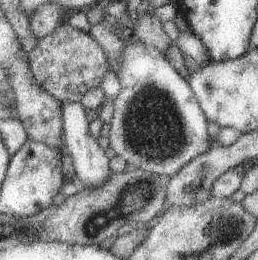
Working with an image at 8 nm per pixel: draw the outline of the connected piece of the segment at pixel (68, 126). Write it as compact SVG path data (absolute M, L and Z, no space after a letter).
M80 101L61 104L60 108L63 150L72 158L76 184L84 190L98 188L111 173L109 159L97 139L88 134L88 120Z

